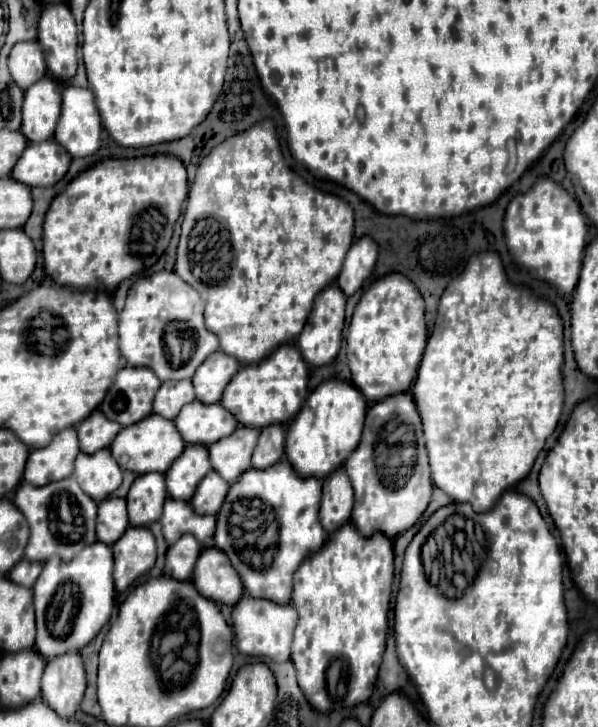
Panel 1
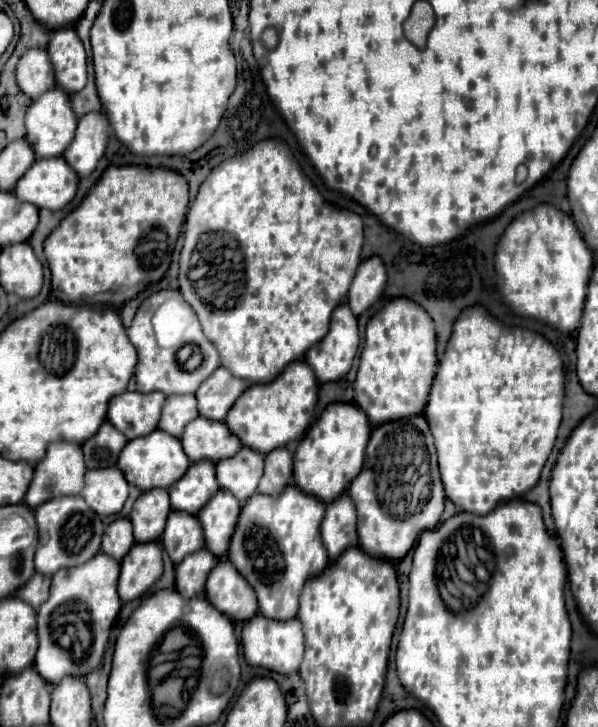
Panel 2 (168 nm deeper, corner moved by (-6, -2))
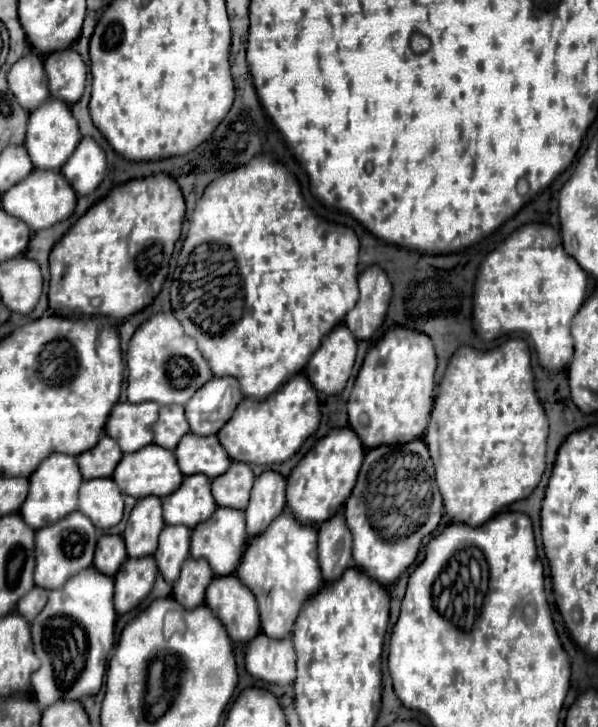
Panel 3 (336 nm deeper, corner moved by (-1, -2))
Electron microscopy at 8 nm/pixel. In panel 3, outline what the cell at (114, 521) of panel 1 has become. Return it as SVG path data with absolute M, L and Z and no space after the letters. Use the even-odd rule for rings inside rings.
M103 534L97 542L95 550L95 568L99 572L105 572L107 576L115 576L117 568L121 566L121 560L125 560L125 540L117 534Z

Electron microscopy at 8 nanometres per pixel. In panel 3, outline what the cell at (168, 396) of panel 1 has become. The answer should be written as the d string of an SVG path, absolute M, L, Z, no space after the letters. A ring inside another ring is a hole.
M169 404L169 406L161 406L159 410L159 420L153 428L155 432L155 444L173 450L181 436L189 432L189 424L185 418L185 410L179 404Z

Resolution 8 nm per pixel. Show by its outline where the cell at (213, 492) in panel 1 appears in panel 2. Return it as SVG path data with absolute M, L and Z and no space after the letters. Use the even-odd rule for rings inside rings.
M218 490L218 494L198 514L206 540L204 548L210 548L214 556L226 556L226 548L230 546L230 536L234 534L234 524L238 524L240 510L242 502L238 502L230 492Z

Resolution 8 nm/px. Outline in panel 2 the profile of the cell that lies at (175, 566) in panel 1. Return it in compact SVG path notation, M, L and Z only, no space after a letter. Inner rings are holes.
M206 548L188 554L178 566L176 566L176 590L184 598L194 598L204 594L206 576L210 570L218 564L218 558L208 552Z

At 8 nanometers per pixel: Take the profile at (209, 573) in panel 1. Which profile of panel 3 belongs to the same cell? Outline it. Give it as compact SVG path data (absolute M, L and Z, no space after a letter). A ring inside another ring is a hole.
M235 574L215 576L207 586L205 604L225 624L231 640L249 642L259 632L257 600Z

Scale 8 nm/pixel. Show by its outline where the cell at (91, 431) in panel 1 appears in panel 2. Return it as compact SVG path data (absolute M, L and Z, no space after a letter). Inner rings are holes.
M104 422L96 436L82 444L84 460L90 470L94 468L110 468L116 466L118 454L126 446L126 436L118 432L110 422Z

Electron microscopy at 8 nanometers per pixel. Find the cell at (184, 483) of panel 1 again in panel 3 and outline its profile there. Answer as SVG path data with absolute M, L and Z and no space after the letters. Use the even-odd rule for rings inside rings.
M185 476L177 492L163 498L163 518L167 524L185 524L195 528L217 508L207 476Z

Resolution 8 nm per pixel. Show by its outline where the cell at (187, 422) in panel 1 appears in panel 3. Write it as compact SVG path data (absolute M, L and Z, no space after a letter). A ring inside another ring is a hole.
M187 432L179 440L175 448L175 458L183 474L201 472L211 480L221 476L231 464L217 436L197 436L193 432Z

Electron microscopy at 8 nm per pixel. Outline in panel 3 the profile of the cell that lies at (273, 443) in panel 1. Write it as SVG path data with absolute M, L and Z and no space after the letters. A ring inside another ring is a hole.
M265 470L253 486L247 514L249 536L265 530L269 522L285 508L285 476L275 470Z

